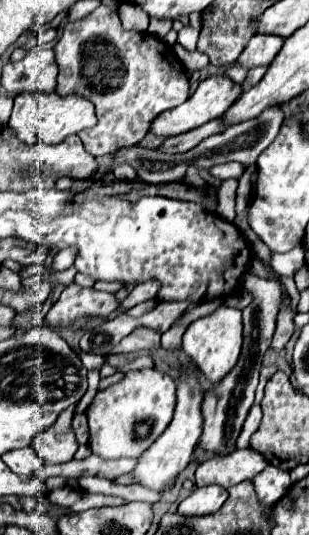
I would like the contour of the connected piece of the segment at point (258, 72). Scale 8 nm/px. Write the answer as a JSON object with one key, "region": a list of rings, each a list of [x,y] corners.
{"region":[[[253,67],[253,69],[249,69],[249,71],[247,71],[247,79],[245,79],[245,83],[243,83],[243,89],[249,89],[249,87],[253,87],[255,83],[259,83],[259,81],[263,79],[265,71],[267,71],[267,67]]]}

